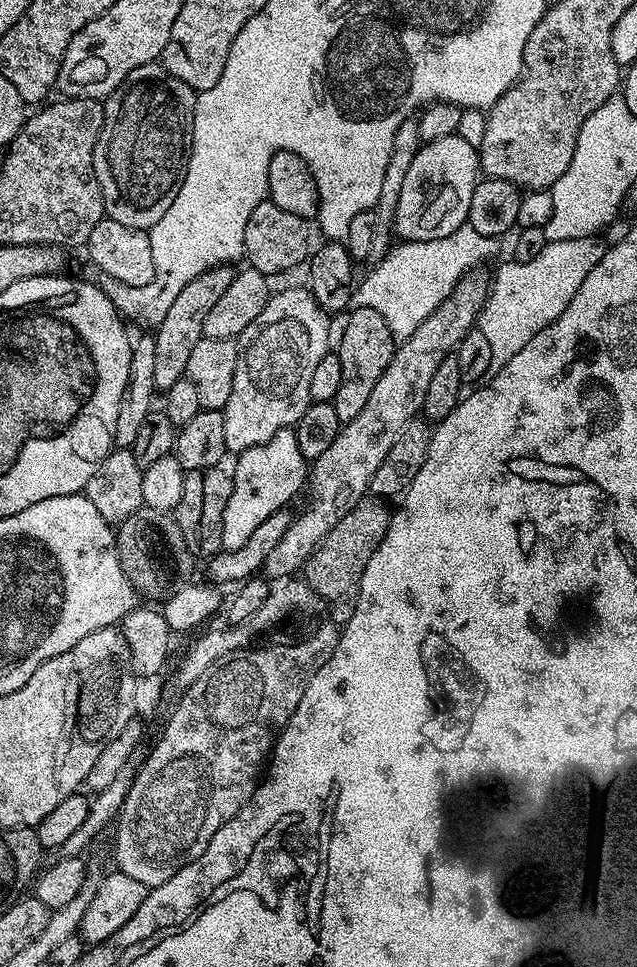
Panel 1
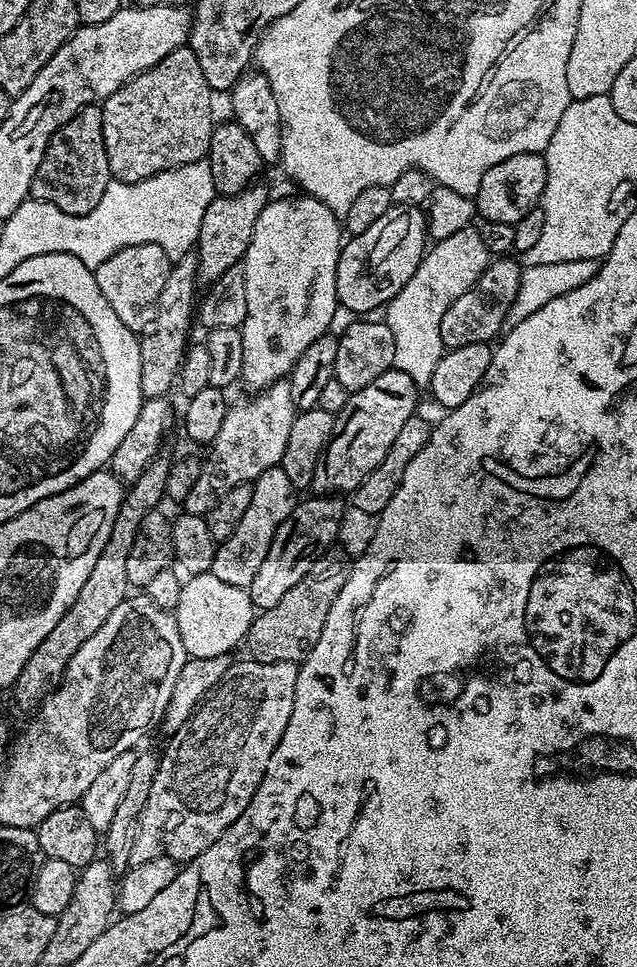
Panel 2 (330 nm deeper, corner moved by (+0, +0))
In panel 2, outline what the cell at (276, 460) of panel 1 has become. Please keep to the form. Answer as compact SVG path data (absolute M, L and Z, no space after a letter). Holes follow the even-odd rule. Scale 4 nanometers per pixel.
M279 466L263 472L251 485L250 507L246 509L246 514L242 514L242 522L238 522L234 534L217 543L211 570L229 586L247 589L266 559L266 550L270 550L270 542L274 542L278 526L286 522L292 508L298 503L297 488L292 485L290 478L286 478L286 470Z

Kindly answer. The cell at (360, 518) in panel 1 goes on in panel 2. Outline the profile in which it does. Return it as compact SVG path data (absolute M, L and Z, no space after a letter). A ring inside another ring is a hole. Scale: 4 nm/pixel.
M330 550L314 566L310 574L293 586L270 610L260 612L253 620L246 637L247 655L258 662L290 662L299 665L314 650L318 638L322 638L322 626L326 626L326 614L334 606L334 598L342 594L346 578L352 573L352 564L342 553Z

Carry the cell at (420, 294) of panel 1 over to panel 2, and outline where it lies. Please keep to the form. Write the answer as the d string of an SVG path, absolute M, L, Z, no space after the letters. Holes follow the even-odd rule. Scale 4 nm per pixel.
M469 226L445 240L437 240L425 251L414 278L402 286L400 293L386 305L386 322L394 334L396 362L394 367L410 374L418 386L427 386L446 351L442 342L442 317L446 310L482 278L490 263L488 244Z

